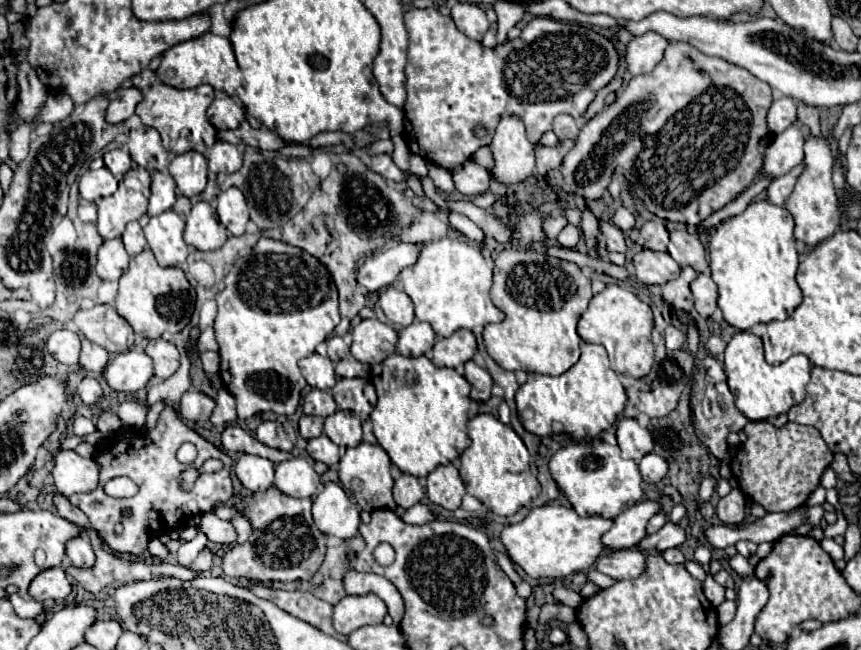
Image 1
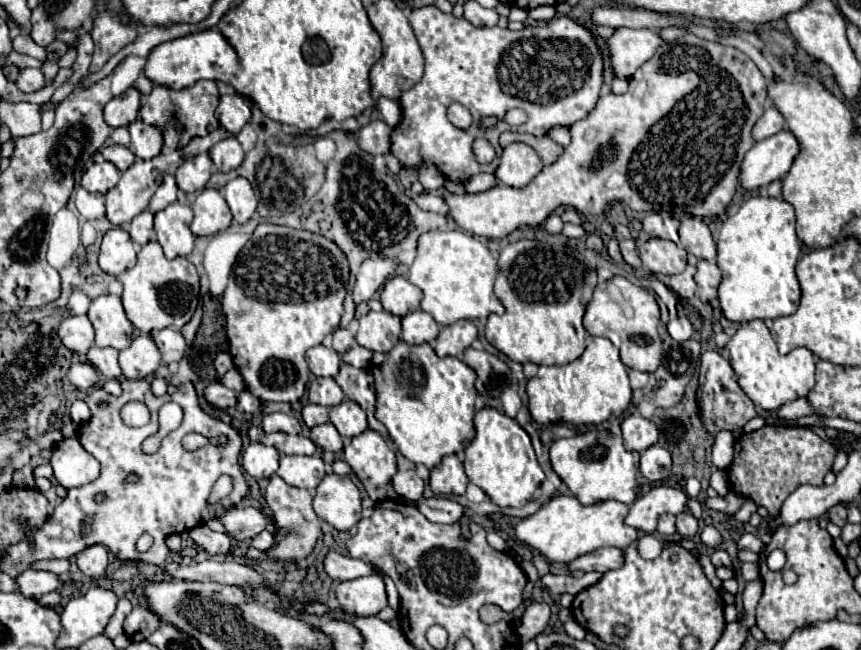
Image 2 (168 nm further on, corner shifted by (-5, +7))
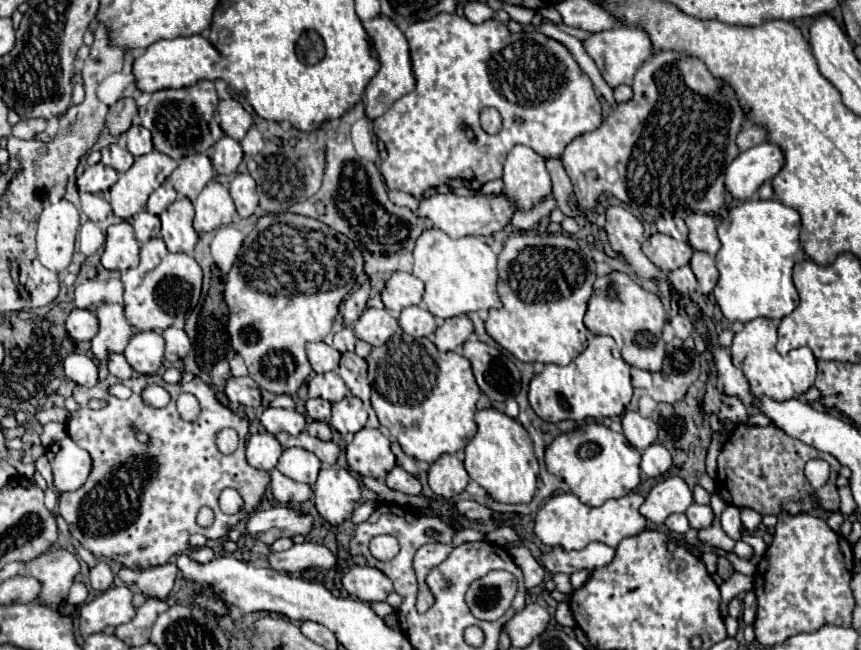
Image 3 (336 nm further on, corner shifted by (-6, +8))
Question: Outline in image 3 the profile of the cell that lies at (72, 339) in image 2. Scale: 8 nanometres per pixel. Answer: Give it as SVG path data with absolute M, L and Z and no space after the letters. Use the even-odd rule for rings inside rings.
M75 308L67 318L67 334L75 342L87 342L91 340L99 330L97 316L91 310L79 310Z

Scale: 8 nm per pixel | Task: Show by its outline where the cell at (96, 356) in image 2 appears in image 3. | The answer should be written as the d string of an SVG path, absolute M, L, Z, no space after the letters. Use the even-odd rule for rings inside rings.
M113 352L113 356L109 356L109 360L105 360L105 364L109 368L109 374L113 374L113 376L117 376L121 380L127 380L127 378L133 376L133 368L127 364L123 354Z

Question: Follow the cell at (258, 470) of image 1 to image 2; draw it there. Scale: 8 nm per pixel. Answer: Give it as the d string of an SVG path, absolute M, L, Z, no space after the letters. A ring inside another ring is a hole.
M250 441L242 453L242 467L256 479L268 479L278 469L278 451L258 441Z

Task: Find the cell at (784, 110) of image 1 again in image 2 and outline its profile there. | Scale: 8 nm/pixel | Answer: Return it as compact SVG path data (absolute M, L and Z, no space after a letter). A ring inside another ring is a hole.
M768 105L764 109L764 115L752 127L752 137L756 141L762 141L762 139L766 139L766 137L770 137L770 135L774 135L774 133L778 133L782 129L784 129L784 117L782 117L782 113L774 105Z

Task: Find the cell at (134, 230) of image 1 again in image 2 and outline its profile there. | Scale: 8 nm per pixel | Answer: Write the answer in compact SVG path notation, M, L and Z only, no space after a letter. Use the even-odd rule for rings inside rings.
M142 211L140 215L136 215L136 217L130 221L128 233L130 233L132 241L136 241L138 245L146 245L148 241L156 239L152 219L154 219L154 215L152 215L150 211Z

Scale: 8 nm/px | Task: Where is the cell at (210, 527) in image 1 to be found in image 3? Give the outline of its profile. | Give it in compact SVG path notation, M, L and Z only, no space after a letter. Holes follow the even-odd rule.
M277 506L269 510L255 510L247 518L247 532L255 540L263 540L265 544L271 544L275 538L281 536L295 536L295 534L307 534L311 530L313 518L309 514L301 514L297 510Z

